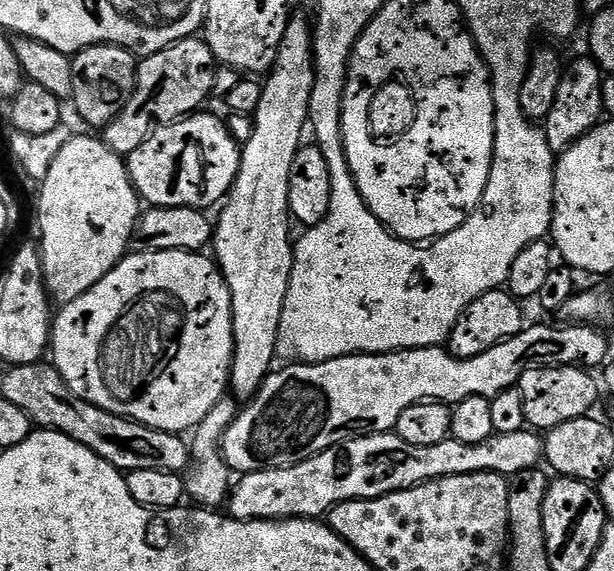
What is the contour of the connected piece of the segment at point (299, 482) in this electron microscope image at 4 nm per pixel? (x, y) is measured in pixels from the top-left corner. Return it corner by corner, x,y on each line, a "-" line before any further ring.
525,428
518,432
510,432
509,434
493,433
492,437
482,440
482,444
462,444
462,440
449,436
446,440
442,440
442,444
426,444
419,446
418,444
406,444
406,440
402,440
394,432
386,434
365,434
349,438
346,442
341,442
338,446
326,448
321,454
310,456
306,460
302,460
293,466
281,466
271,470
255,470
252,474
245,474
239,479
240,483
231,487
226,510
229,515
243,522
253,522
254,520
270,520
276,518
315,518
323,519
333,506
342,504
343,502
354,502
361,498
381,498
387,494
393,494
396,490
409,490
412,486
418,486
421,482
433,482
436,478
449,478
450,476
466,476
467,474
499,474
501,476
511,476
522,472
523,470
535,470
541,465
542,455
544,452
544,443
539,433
533,432
531,429

